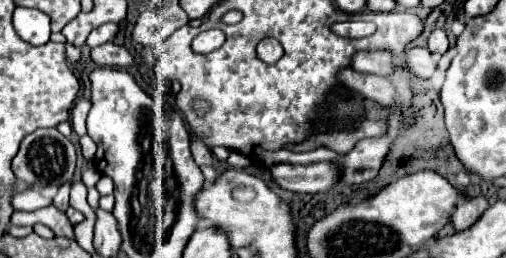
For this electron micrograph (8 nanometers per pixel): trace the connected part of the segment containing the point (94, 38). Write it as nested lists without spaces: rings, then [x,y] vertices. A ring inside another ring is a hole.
[[[106,23],[103,26],[97,26],[91,34],[89,34],[89,38],[87,38],[87,46],[99,46],[99,44],[105,44],[105,42],[111,42],[113,38],[115,38],[115,34],[117,34],[117,30],[119,30],[119,26],[115,23]]]

